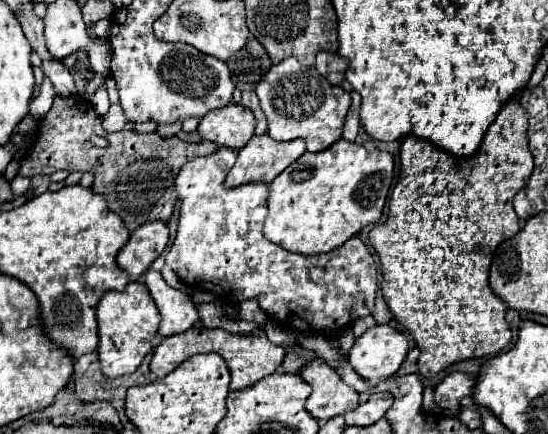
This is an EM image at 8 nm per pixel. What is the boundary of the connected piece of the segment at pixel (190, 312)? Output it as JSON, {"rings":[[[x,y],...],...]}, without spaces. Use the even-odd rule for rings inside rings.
{"rings":[[[148,269],[144,273],[144,283],[162,315],[162,321],[160,321],[162,337],[184,333],[198,321],[198,313],[190,295],[170,287],[158,271]]]}

